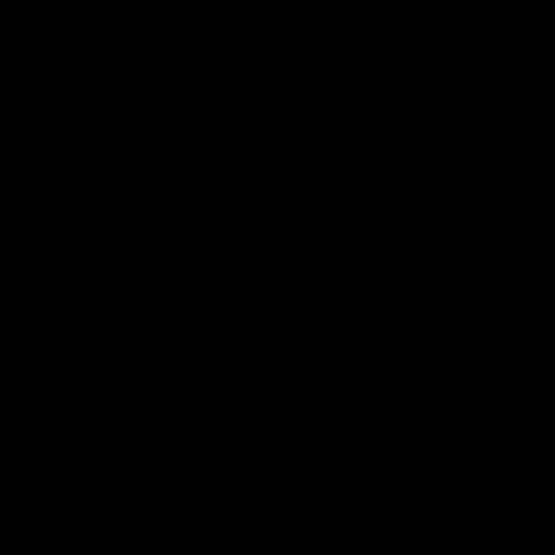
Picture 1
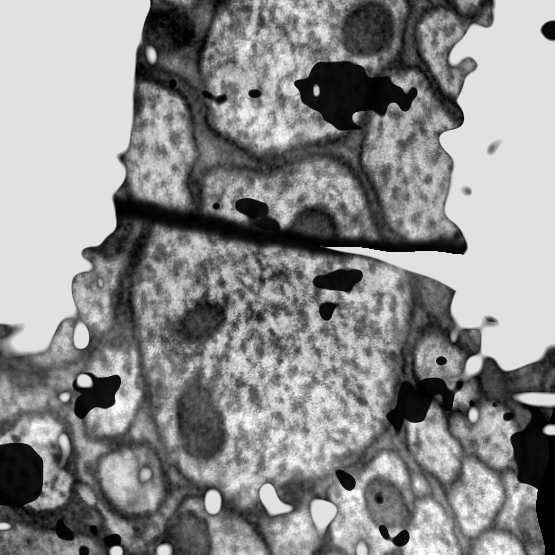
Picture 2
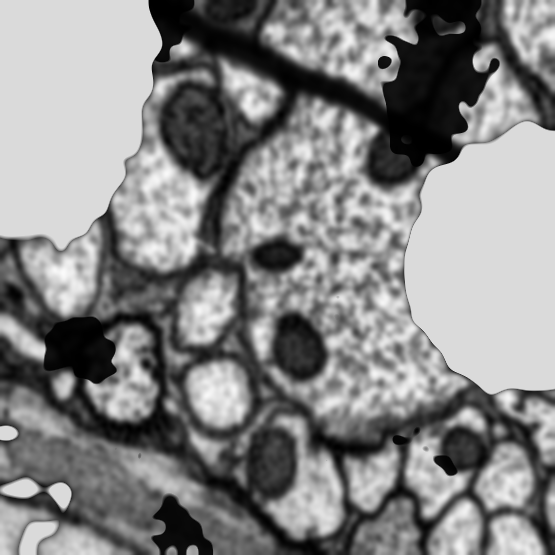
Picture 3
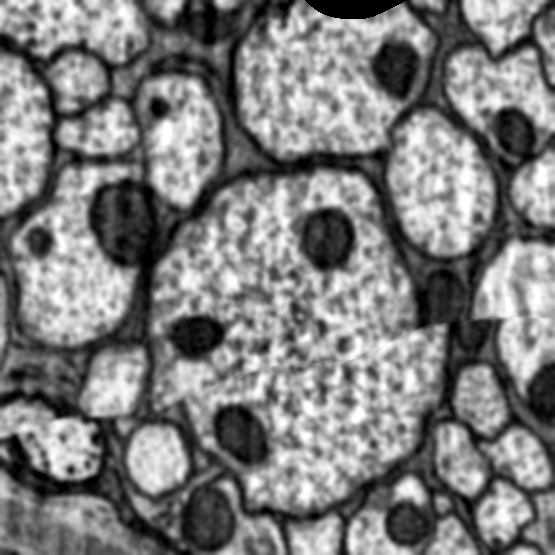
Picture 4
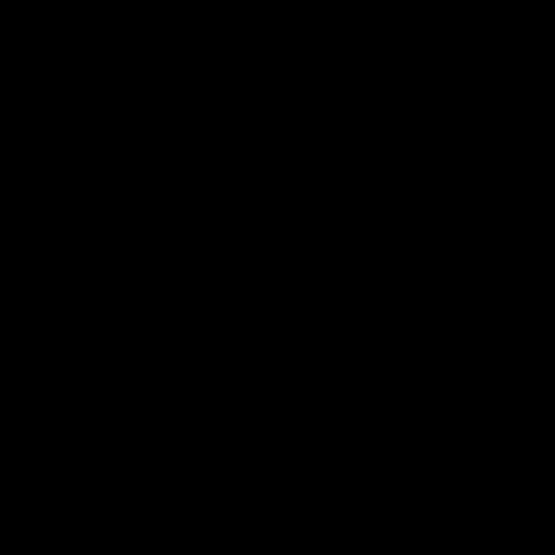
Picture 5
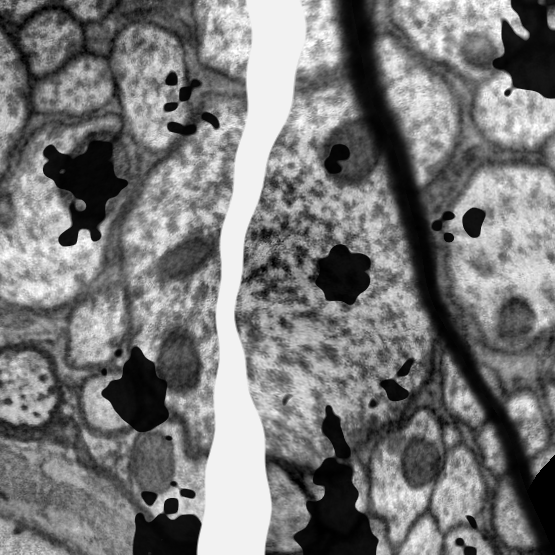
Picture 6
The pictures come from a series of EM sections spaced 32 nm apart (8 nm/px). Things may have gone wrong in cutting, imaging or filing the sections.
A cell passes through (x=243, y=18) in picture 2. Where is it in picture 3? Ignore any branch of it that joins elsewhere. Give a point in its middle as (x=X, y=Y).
(x=365, y=39)

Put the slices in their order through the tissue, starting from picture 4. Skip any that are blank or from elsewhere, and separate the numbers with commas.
4, 6, 3, 2

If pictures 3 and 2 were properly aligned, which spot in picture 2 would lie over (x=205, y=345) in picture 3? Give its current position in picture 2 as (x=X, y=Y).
(x=116, y=435)

